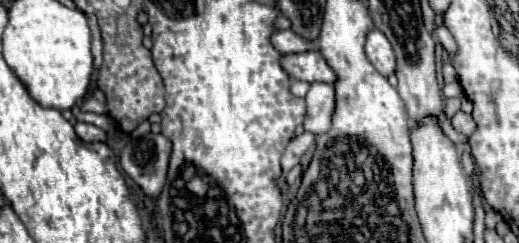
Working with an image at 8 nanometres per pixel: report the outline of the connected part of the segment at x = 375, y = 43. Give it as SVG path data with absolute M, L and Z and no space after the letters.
M371 30L367 34L367 44L365 44L365 54L369 62L381 72L383 76L389 76L395 72L395 54L381 30Z

